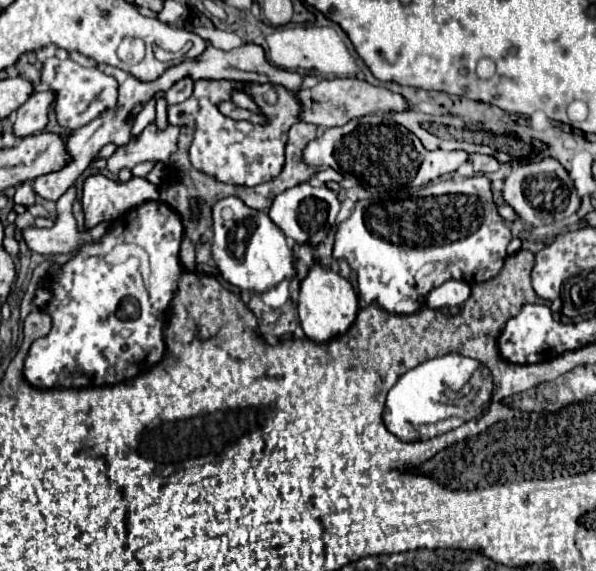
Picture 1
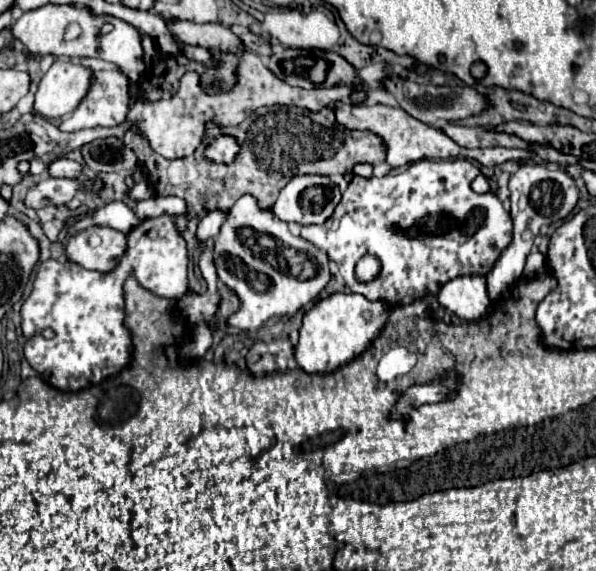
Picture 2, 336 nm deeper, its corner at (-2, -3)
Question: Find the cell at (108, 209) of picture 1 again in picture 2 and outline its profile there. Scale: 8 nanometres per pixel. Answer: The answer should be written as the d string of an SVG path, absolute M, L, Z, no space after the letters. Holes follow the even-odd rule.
M62 157L62 159L54 161L54 163L48 167L48 173L50 173L52 177L76 179L76 177L80 177L80 173L82 173L82 165L76 163L76 161L70 161L70 159L66 159L66 157Z

